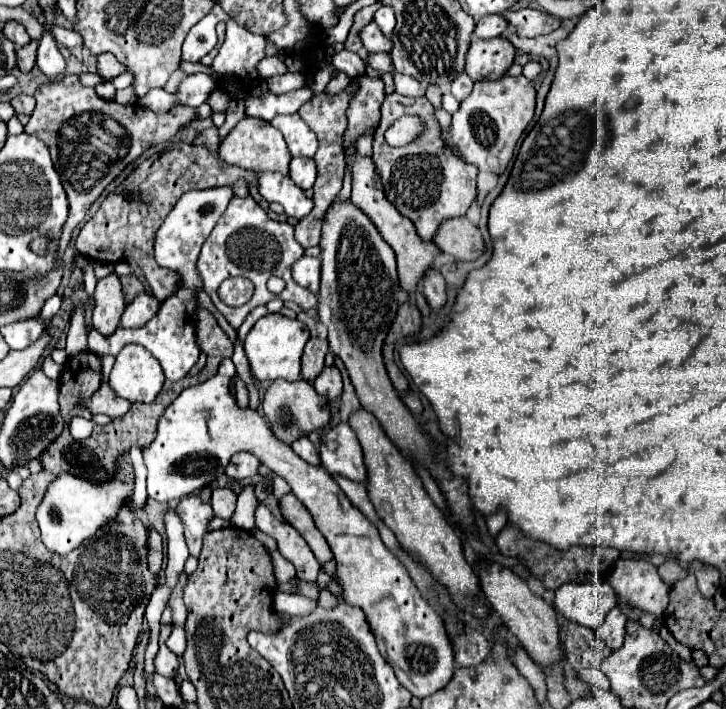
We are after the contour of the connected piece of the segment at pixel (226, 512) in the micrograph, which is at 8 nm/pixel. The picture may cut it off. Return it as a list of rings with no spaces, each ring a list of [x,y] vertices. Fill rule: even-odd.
[[[215,488],[211,494],[211,504],[213,504],[215,516],[219,516],[223,520],[231,520],[233,512],[235,512],[235,502],[237,502],[237,494],[229,488]]]

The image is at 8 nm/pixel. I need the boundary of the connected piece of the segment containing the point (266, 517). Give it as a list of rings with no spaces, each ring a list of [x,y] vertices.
[[[259,504],[255,508],[255,528],[259,528],[261,532],[265,532],[277,540],[279,554],[295,566],[297,578],[303,578],[305,582],[317,580],[321,566],[313,558],[313,552],[307,546],[307,542],[301,538],[301,534],[297,534],[297,530],[293,526],[281,522],[263,504]]]

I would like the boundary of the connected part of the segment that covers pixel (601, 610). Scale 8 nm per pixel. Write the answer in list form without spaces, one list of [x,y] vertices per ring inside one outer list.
[[[607,582],[563,584],[555,592],[553,606],[569,622],[597,630],[603,624],[607,612],[617,606],[617,598]]]

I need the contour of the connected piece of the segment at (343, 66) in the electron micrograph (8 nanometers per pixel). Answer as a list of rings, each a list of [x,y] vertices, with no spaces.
[[[343,49],[332,56],[332,65],[346,73],[350,78],[361,76],[365,73],[363,60],[355,53]]]

